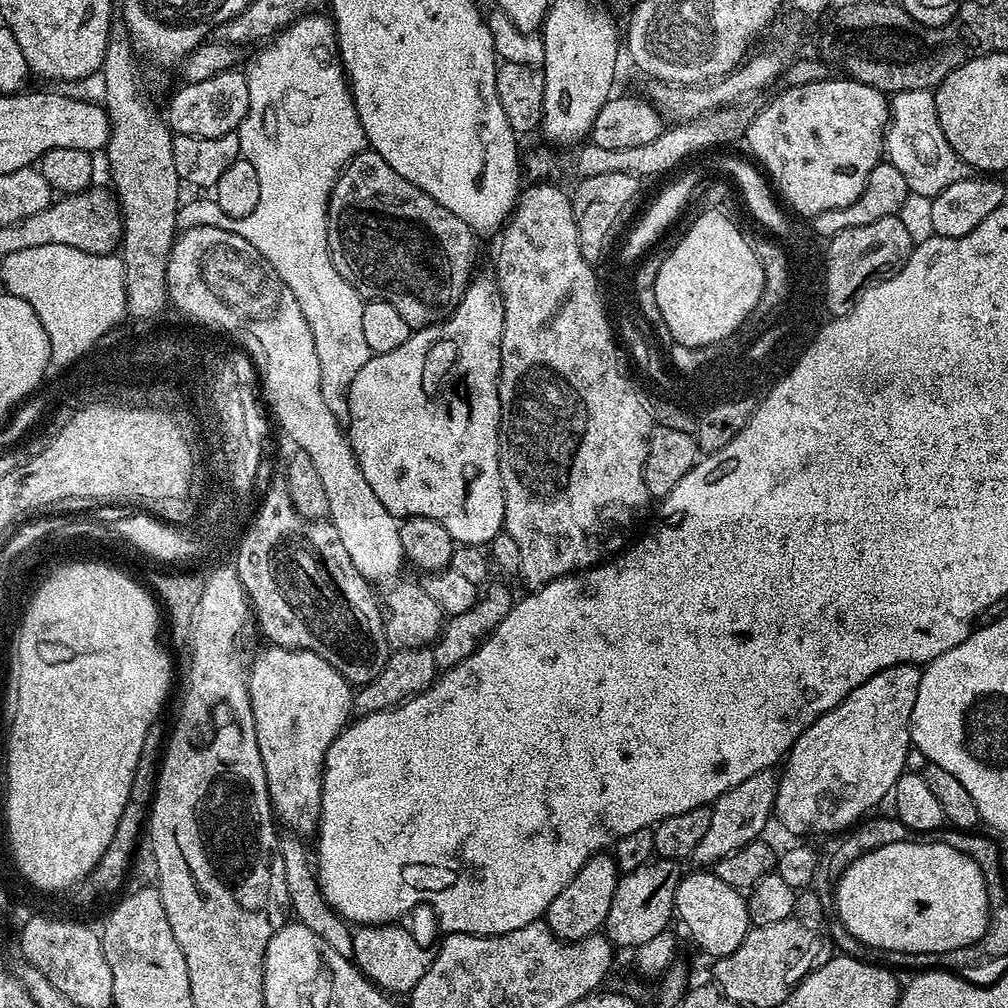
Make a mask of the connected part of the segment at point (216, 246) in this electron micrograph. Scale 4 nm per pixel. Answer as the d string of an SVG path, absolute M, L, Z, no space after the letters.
M197 223L183 229L175 237L165 276L168 284L167 299L171 307L176 307L176 312L181 317L203 321L212 324L212 327L232 332L234 342L255 364L267 411L272 416L276 415L281 430L296 443L295 447L310 454L310 462L314 462L318 478L322 478L322 486L326 490L327 519L334 530L338 530L338 538L342 538L342 546L346 546L350 562L354 562L358 574L362 574L370 582L395 581L399 577L396 575L399 574L400 567L406 564L400 524L397 517L392 516L390 510L382 506L382 502L378 502L374 490L370 490L370 482L366 482L366 474L362 474L358 458L348 441L347 431L332 413L330 406L326 406L326 398L322 396L322 366L318 364L318 350L314 350L314 334L310 334L310 326L298 306L298 300L290 286L286 286L282 278L278 278L270 262L266 262L266 258L262 258L262 254L258 254L258 250L254 250L254 246L246 242L246 238L226 230L223 226L212 224Z

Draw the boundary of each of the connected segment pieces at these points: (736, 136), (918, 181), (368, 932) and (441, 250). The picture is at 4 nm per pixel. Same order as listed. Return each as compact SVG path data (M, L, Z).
M723 108L709 116L692 119L687 124L665 127L664 131L658 134L658 138L654 138L654 142L646 142L642 146L622 146L622 150L606 150L606 146L591 142L560 151L543 146L544 148L536 148L533 152L523 153L522 168L527 179L529 176L529 181L532 182L551 181L555 172L561 172L564 176L576 176L577 181L594 178L594 174L630 174L637 178L660 176L679 164L683 165L687 153L702 148L705 144L712 144L713 140L723 140L726 146L731 145L734 140L739 141L744 136L739 129L740 117L741 113L736 108Z
M929 89L897 92L890 100L888 127L884 134L884 156L887 163L898 166L906 178L909 193L928 197L942 194L946 186L962 182L973 175L974 169L946 142L942 122L938 122L935 95Z
M399 923L366 924L353 931L353 956L351 961L360 969L360 973L370 983L385 993L404 992L411 993L412 987L426 974L432 965L433 953L427 952L410 933L404 928L399 928Z
M371 150L358 153L334 182L328 211L332 214L332 252L335 253L338 272L357 284L358 292L365 301L390 302L390 306L406 318L413 330L439 324L456 309L472 282L477 237L472 227L458 218L458 214L450 214L446 206L430 198L430 194L414 186L414 182L402 178L402 174L391 168L386 158Z

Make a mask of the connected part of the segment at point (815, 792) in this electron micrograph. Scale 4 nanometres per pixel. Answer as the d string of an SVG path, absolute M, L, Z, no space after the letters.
M899 664L893 668L887 668L881 672L876 672L866 682L862 682L862 686L855 688L842 703L834 710L830 710L822 718L815 720L803 734L794 742L794 746L789 750L786 759L783 761L782 769L778 779L778 794L776 795L776 807L774 809L775 819L784 823L784 828L788 832L797 832L797 837L804 838L807 832L840 832L851 829L857 822L863 821L865 817L873 811L872 808L880 799L887 797L892 789L896 787L896 780L906 771L904 764L908 760L908 752L910 753L910 745L912 742L912 733L909 732L910 718L914 710L914 698L918 698L918 682L920 681L921 669L914 664Z

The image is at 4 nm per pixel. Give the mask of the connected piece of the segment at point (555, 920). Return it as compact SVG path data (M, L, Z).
M611 855L591 856L582 866L582 870L574 874L572 881L562 890L562 894L558 894L554 902L550 902L546 913L548 929L565 942L597 935L603 929L606 914L610 914L610 902L614 898L617 879L618 869Z

